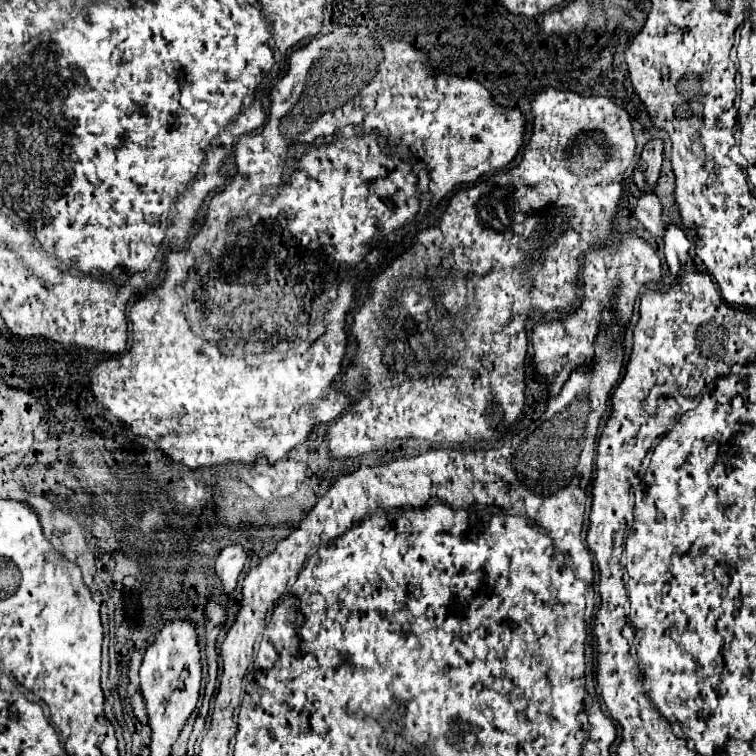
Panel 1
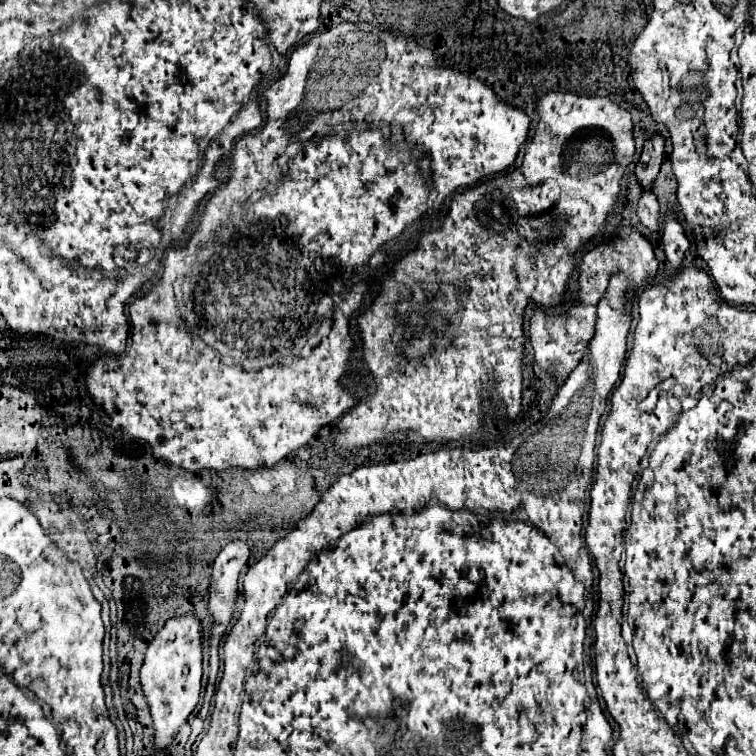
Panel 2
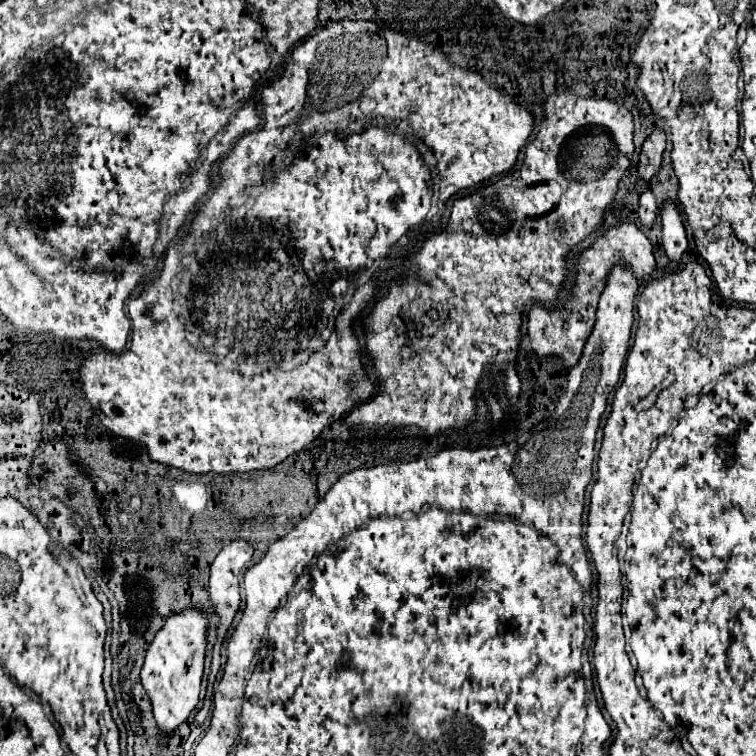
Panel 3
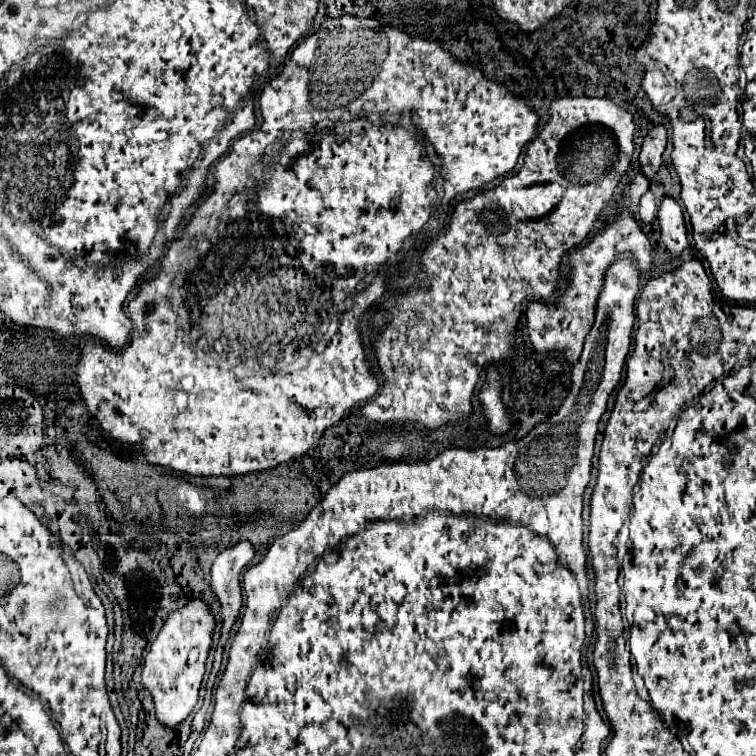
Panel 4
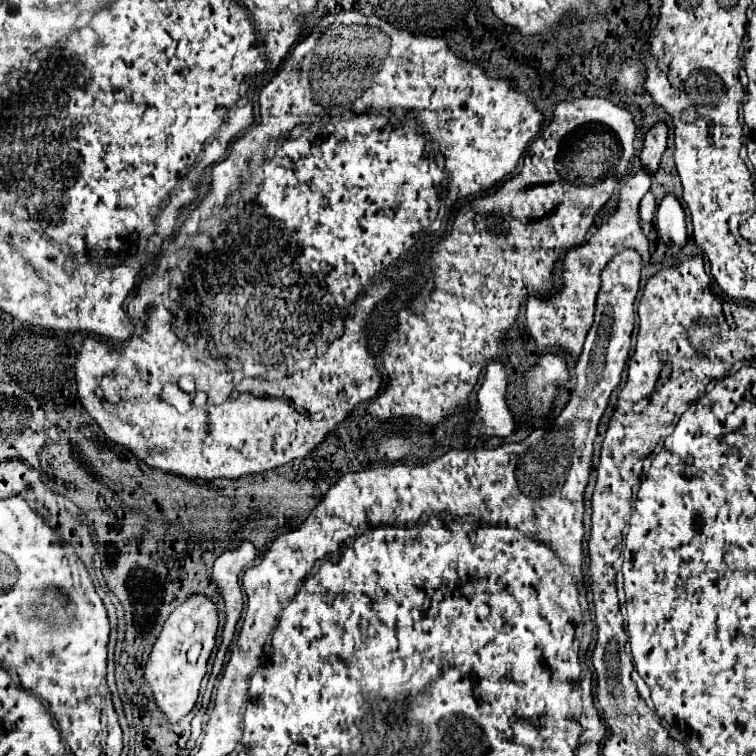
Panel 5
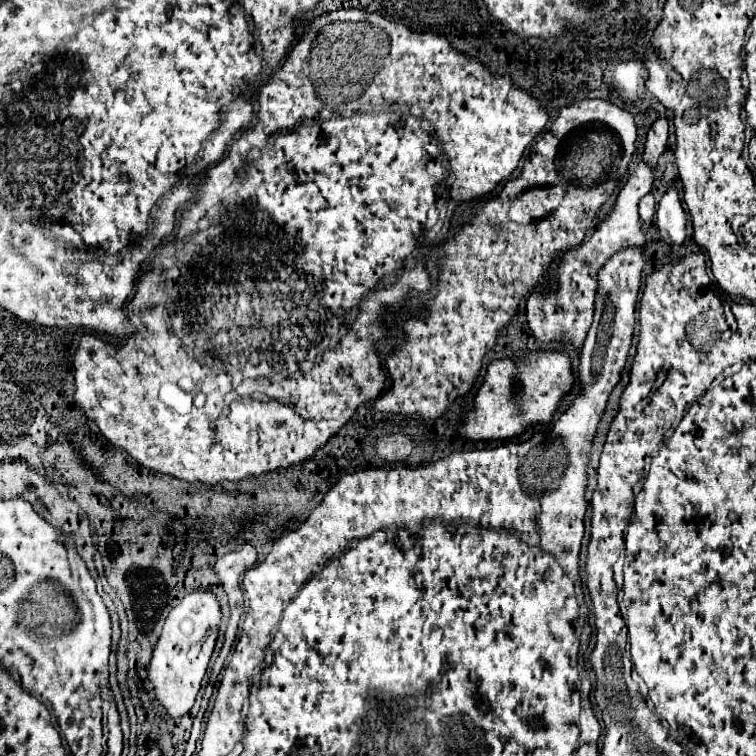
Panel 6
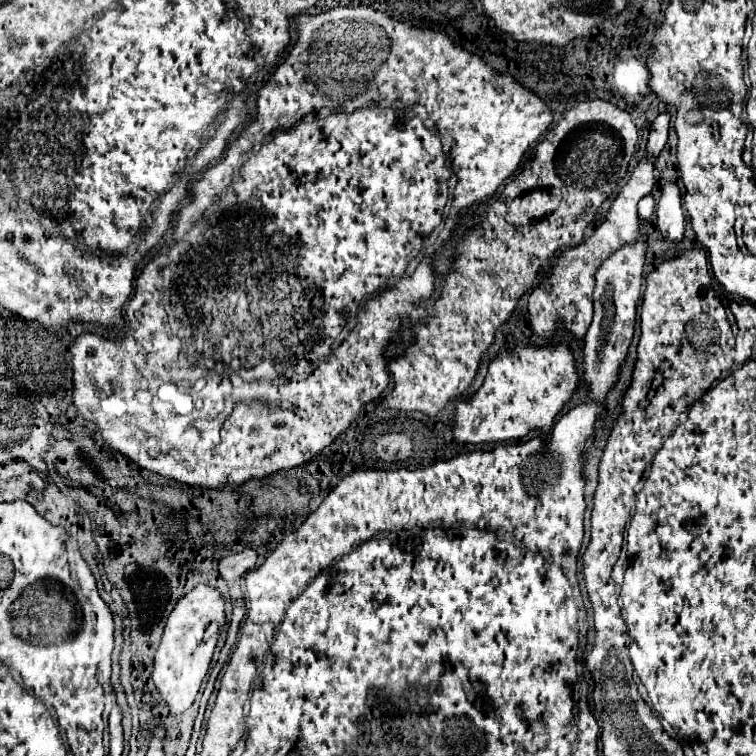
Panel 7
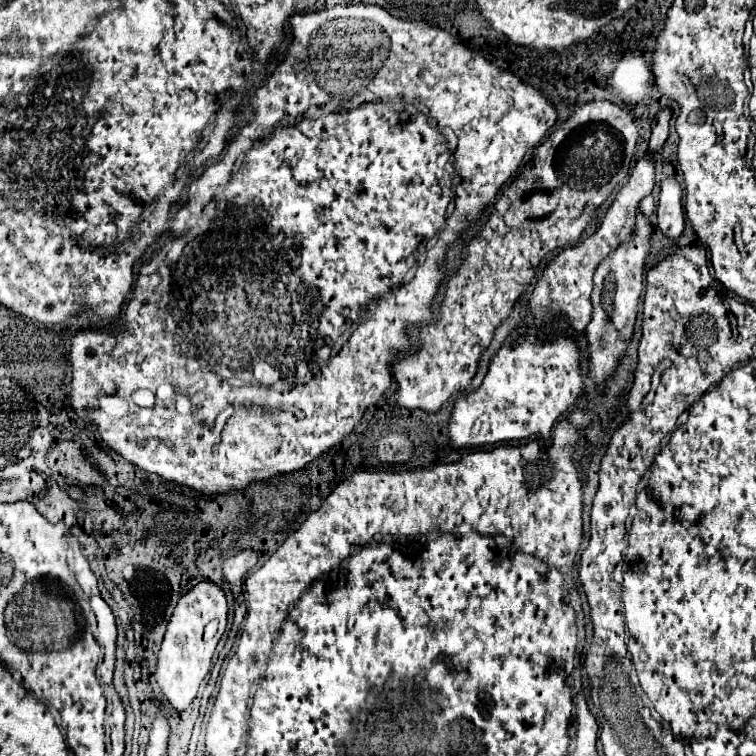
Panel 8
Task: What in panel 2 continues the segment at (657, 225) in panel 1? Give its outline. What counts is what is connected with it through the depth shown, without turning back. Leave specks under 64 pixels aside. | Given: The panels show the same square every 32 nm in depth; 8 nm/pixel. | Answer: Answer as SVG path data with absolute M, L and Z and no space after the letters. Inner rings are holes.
M644 190L638 202L638 210L636 210L640 222L650 228L650 230L658 230L658 214L660 214L660 206L656 196L650 190Z

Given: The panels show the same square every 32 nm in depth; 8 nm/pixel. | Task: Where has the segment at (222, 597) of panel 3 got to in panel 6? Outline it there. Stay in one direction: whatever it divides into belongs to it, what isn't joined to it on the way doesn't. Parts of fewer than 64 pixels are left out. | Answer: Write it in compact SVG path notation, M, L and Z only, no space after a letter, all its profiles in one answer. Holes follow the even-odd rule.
M246 544L240 552L230 552L230 554L224 554L222 558L218 558L214 570L218 574L218 578L222 580L224 588L226 588L226 594L228 594L228 602L230 602L230 624L228 624L228 630L226 630L226 640L224 640L224 646L222 646L222 652L216 660L216 666L212 670L212 680L218 676L218 672L222 670L220 662L224 662L224 658L228 656L230 652L230 646L236 638L236 626L238 626L238 620L242 618L244 614L244 600L242 600L242 590L240 590L240 580L242 580L242 574L252 568L256 564L256 550Z

